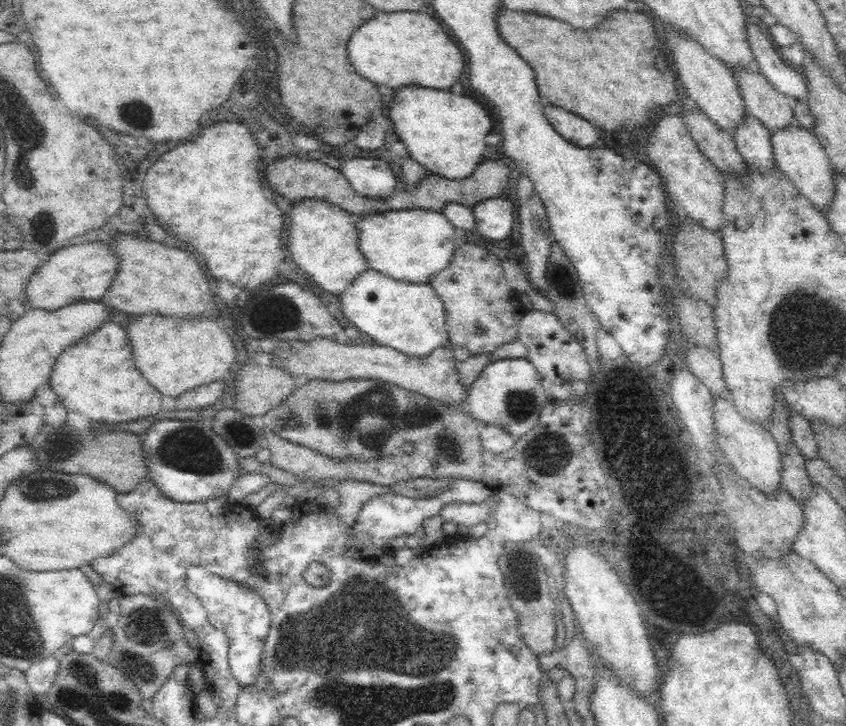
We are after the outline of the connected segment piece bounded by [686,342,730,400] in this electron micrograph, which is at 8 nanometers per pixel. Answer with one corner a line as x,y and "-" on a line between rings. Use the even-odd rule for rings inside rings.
688,342
686,362
690,364
690,372
712,392
714,398
726,398
726,400
730,398
728,396
730,392
722,376
722,362
712,350

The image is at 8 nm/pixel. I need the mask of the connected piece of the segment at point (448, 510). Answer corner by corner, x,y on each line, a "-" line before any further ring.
494,490
492,496
488,496
480,504
446,504
438,510
444,522
454,522
460,528
474,528
476,524
486,524
490,518
490,512
498,506
498,492

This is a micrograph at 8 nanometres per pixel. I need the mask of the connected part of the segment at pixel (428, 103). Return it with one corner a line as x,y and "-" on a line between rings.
406,86
396,90
396,102
392,104
392,108
388,108
388,118
396,126
400,142
404,142
410,156
418,160
424,168
428,168
428,172
432,174
440,174
442,178
448,180
462,180
468,178
482,160
486,160
484,150
488,146
486,136
492,134
492,118
478,102
474,102
468,96
456,96
446,90
426,90
422,86
416,88

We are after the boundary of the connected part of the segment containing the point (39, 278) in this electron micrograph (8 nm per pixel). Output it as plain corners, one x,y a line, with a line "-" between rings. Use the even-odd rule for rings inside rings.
86,242
86,244
68,244
62,250
56,250
48,256
42,266
36,268
28,286
26,286
26,308
30,310
56,310
62,306
70,306
86,300
100,300
106,296
116,272
120,266
120,258
114,256
112,246
108,242

